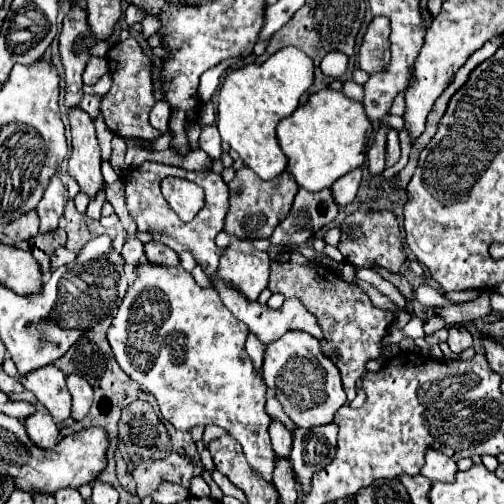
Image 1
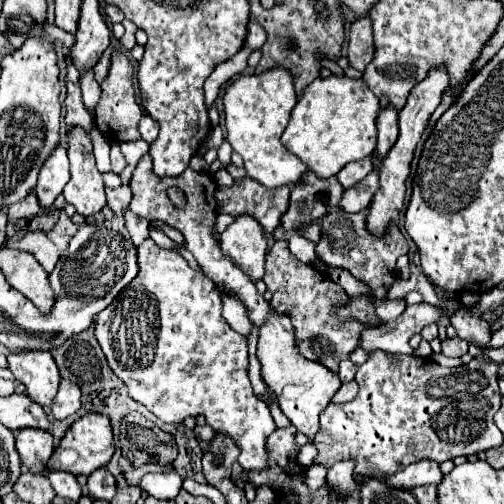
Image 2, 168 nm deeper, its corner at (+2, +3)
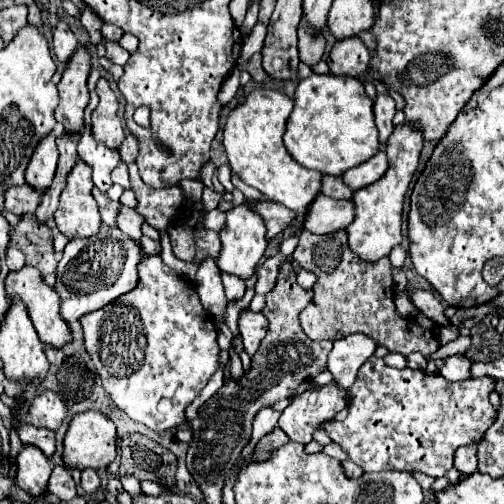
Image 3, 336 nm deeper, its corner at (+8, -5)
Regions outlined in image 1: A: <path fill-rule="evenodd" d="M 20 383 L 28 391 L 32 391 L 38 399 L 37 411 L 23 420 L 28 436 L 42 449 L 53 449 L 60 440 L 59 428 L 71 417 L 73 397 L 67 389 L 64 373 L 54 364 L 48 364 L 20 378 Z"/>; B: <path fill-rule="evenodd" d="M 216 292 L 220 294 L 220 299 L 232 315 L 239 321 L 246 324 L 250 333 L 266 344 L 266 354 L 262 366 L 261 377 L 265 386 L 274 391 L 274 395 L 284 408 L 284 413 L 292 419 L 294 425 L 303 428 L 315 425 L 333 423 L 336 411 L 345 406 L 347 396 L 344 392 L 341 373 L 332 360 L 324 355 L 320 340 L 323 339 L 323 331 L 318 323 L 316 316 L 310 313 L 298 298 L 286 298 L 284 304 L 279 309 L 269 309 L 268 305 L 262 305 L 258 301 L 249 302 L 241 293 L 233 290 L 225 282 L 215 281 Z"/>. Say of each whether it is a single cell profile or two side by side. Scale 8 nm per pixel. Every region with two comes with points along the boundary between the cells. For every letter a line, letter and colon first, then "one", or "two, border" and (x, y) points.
A: two, border (39, 406), (44, 407), (59, 426)
B: two, border (319, 340), (303, 330), (290, 330), (270, 342), (267, 346)

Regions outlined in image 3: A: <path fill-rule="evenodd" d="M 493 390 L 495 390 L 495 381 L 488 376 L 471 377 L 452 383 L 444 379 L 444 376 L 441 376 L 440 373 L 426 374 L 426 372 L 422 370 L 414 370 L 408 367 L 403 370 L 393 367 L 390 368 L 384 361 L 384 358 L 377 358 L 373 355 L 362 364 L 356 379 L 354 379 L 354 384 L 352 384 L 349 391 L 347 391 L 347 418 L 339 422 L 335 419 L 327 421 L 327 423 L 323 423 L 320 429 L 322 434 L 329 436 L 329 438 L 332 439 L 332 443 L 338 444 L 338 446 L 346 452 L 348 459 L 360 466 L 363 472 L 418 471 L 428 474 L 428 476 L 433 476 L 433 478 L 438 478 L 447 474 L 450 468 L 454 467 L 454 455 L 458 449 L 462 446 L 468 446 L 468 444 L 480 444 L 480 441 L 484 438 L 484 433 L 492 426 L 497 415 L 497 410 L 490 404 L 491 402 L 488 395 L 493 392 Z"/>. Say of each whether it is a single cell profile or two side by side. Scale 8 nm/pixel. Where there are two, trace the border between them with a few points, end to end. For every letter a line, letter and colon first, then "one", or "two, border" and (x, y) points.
A: one

